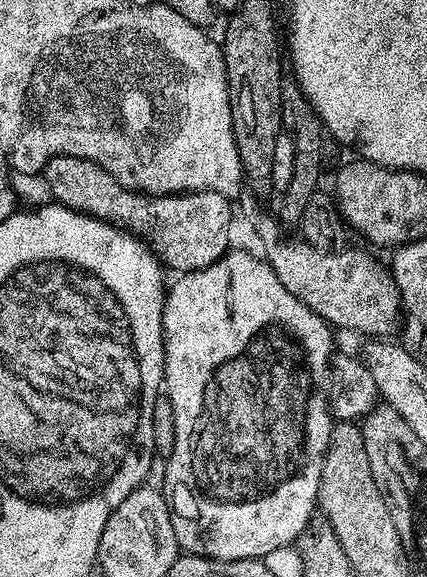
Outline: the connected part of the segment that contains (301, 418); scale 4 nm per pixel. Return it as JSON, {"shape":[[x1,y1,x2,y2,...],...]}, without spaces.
{"shape":[[230,250,211,266,178,275,176,279,177,281,174,284,172,281,168,285,165,294,165,305,161,313,163,314,163,334,165,335,165,379,163,381,163,388,171,398,171,410,175,410,175,446,173,447,173,453,165,460,165,487,163,495,165,501,169,504,171,522,175,526,177,547,182,553,191,556,206,556,212,560,256,560,263,558,267,554,271,554,271,550,287,548,294,542,300,541,303,533,310,527,309,519,312,518,313,512,315,516,315,509,318,507,317,491,319,490,321,475,323,474,323,462,329,449,329,439,333,433,333,425,335,423,335,417,331,411,331,361,335,355,335,349,333,349,333,335,335,335,335,332,322,316,315,314,303,302,299,302,299,298,295,298,295,294,291,294,291,290,287,290,287,286,283,286,283,282,279,282,279,278,275,274,273,267,262,259,262,257]]}

